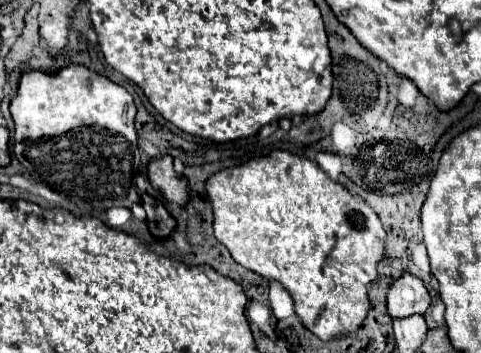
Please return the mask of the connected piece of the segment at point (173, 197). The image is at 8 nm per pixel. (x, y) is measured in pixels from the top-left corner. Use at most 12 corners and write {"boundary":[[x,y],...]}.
{"boundary":[[152,157],[148,179],[170,203],[188,201],[188,181],[172,157]]}

